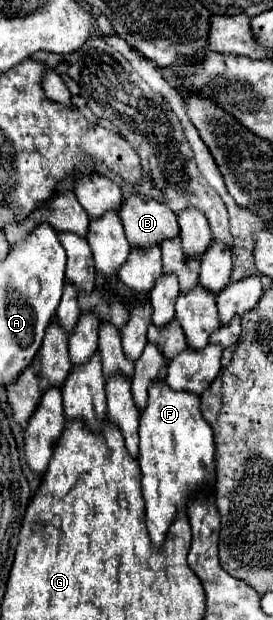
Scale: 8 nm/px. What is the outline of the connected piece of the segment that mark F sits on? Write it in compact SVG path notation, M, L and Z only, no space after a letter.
M152 382L148 402L140 418L140 474L142 496L146 502L146 524L154 544L162 544L178 510L186 508L188 498L202 486L214 484L214 438L210 424L202 418L200 396L172 390L166 382Z

